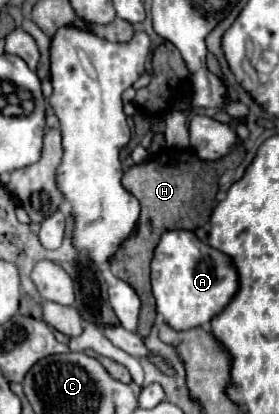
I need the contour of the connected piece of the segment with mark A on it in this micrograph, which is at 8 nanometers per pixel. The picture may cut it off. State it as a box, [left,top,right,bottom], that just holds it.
[152,230,238,330]

